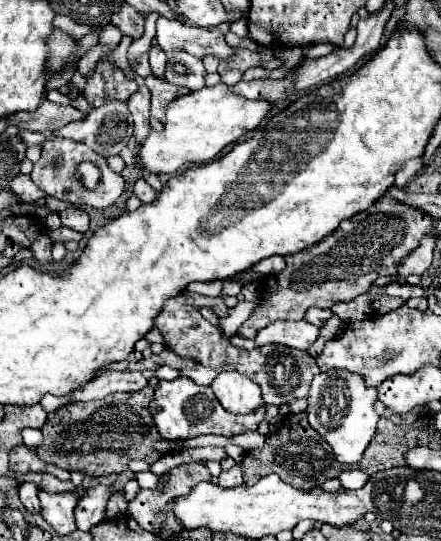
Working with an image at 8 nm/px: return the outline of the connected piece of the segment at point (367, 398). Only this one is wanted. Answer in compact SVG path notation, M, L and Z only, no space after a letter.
M329 370L313 378L311 390L307 396L307 416L313 430L317 430L327 444L333 448L335 458L341 464L357 464L375 436L379 414L373 404L377 400L377 390L367 388L365 380L347 370Z

